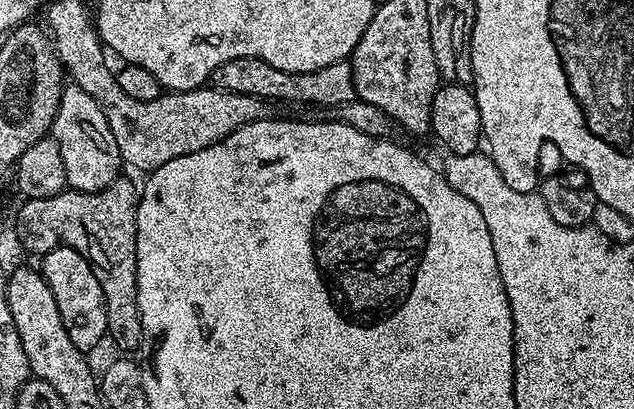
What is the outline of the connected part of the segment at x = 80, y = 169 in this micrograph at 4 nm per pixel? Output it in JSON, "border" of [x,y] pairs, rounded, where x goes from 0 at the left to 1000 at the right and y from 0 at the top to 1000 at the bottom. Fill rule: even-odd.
{"border":[[[117,205],[103,208],[79,328],[87,337],[91,362],[98,362],[98,394],[104,399],[104,440],[112,462],[155,469],[180,438],[191,433],[192,399],[186,342],[180,342],[180,323],[174,323],[167,274],[161,274],[155,244],[148,244],[142,225],[129,225],[129,215]]]}

